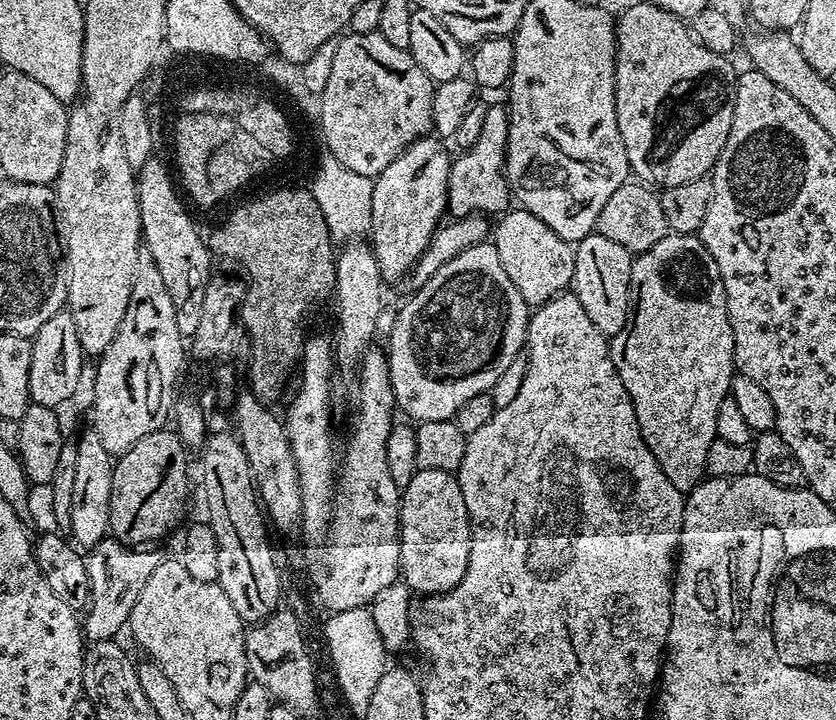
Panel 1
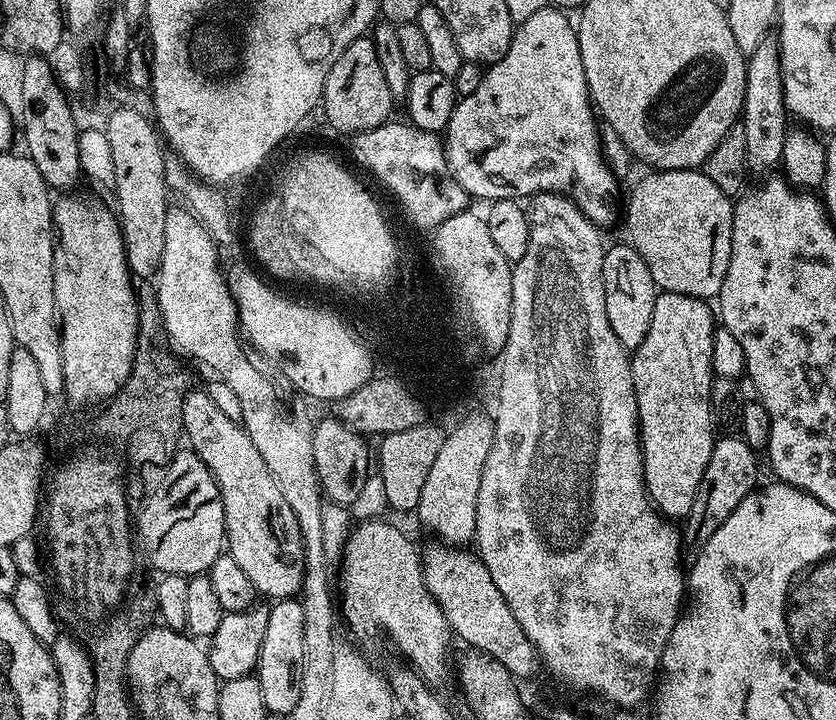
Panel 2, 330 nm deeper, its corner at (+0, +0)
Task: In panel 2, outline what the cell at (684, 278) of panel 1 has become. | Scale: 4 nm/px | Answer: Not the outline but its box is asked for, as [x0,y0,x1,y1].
[631,292,718,522]

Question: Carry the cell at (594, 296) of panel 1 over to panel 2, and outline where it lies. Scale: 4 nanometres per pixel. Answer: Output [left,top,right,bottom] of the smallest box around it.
[602,243,658,350]

